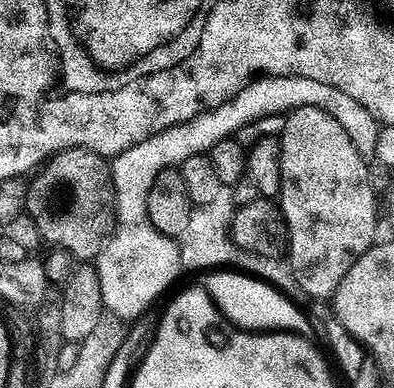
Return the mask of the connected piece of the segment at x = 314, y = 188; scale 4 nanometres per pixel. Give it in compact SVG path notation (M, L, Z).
M299 107L295 111L290 112L282 120L283 132L278 132L279 141L279 194L277 196L277 206L281 216L282 226L285 228L285 239L287 235L287 263L291 266L291 275L295 278L295 283L308 295L311 299L327 299L330 300L334 296L337 285L341 281L341 277L345 277L345 273L353 265L353 261L357 261L357 257L361 257L376 242L375 236L375 203L369 189L371 175L367 172L369 167L368 160L361 157L361 153L357 153L357 149L353 145L353 141L349 141L349 133L345 133L345 129L341 129L341 124L333 117L329 117L329 113L325 113L316 107Z

